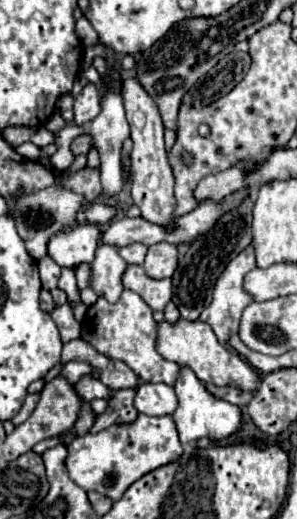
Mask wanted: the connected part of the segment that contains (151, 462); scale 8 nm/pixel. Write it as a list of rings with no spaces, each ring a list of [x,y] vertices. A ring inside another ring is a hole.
[[[140,414],[132,424],[110,426],[98,434],[86,434],[68,444],[66,466],[70,478],[84,490],[96,490],[110,500],[120,500],[122,494],[144,474],[176,462],[182,456],[176,424],[172,416],[146,416]]]

